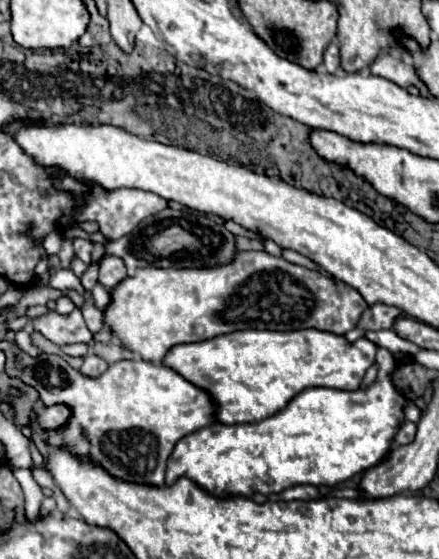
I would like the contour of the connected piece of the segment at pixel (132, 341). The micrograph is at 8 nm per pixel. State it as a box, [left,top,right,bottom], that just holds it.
[105,251,367,363]

